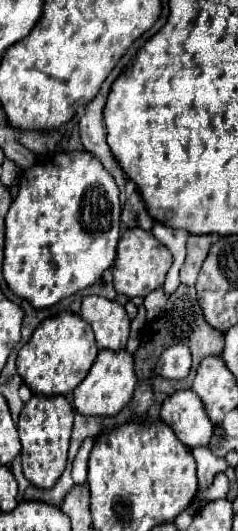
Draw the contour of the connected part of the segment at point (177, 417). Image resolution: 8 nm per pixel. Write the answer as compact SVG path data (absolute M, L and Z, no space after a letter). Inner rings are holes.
M192 390L170 394L162 404L160 416L188 448L208 446L214 434L214 424L208 420L204 406Z

